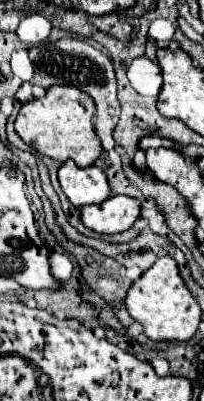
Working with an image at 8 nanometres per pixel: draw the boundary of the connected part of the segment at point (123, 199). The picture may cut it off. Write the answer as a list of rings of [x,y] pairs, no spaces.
[[[111,196],[101,204],[83,206],[81,220],[99,234],[119,234],[141,218],[141,202],[129,196]]]

